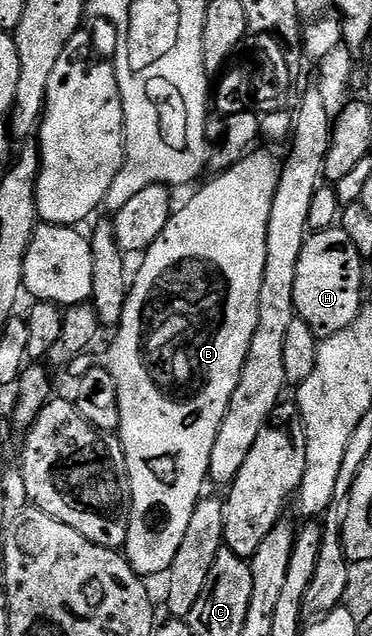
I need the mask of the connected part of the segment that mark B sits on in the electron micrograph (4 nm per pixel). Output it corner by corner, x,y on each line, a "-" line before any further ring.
253,150
251,153
244,156
242,161
238,161
230,169
219,172
212,180
185,205
184,208
177,210
172,218
168,220
166,229
158,237
158,241
154,241
154,245
150,245
147,251
143,252
140,263
140,268
135,268
134,278
130,283
128,292
128,300
124,306
124,312
120,318
118,326
115,328
116,340
112,343
112,348
108,351
108,360
106,366
110,374
114,377
114,385
118,389
118,409
120,410
120,430
118,438
122,446
124,446
124,456
126,457
126,469
128,470
128,480
130,481
130,493
132,494
132,512
128,518
128,542
126,544
126,558
128,564
135,569
137,575
141,577
149,577
148,575
163,576
170,569
170,565
174,561
174,557
178,554
178,549
182,545
182,537
186,537
186,529
190,526
190,516
193,515
197,503
200,502
205,494
204,483
209,482
208,470
210,469
210,449
214,449
214,437
218,437
218,429
222,425
222,417
226,417
226,409
230,405
230,397
234,397
234,389
238,385
238,381
242,377
242,369
246,361
246,353
250,353
250,341
254,337
254,328
258,325
258,305
260,304
260,290
262,289
262,273
266,273
266,229
270,225
270,209
274,205
274,193
278,189
278,181
280,180
280,169
282,163
278,158
275,159
268,151

